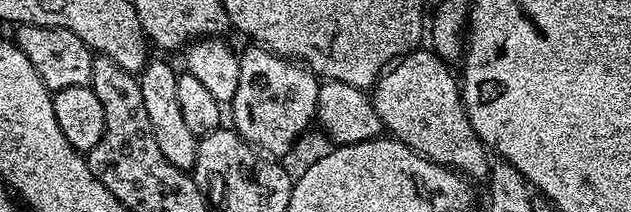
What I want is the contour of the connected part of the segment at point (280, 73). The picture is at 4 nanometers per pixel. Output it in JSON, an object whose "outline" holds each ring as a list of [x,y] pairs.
{"outline":[[[248,44],[238,55],[238,90],[230,103],[231,125],[241,138],[265,155],[290,153],[300,133],[316,118],[321,79],[307,66],[281,58],[259,44]]]}

